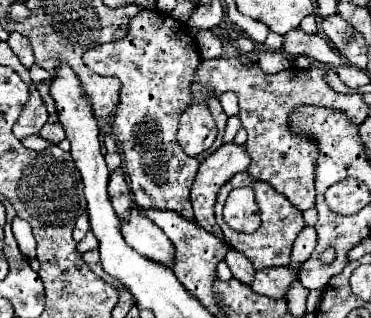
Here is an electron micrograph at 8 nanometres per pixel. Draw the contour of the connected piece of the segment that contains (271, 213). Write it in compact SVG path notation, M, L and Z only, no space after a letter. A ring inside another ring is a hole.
M246 172L242 174L236 174L232 180L228 180L222 188L220 188L220 194L218 194L218 200L216 200L216 218L218 218L218 226L222 228L224 232L224 242L242 252L254 266L256 270L260 268L272 268L272 266L288 266L290 262L290 250L292 250L292 244L296 240L296 236L302 232L304 228L304 220L302 220L302 212L298 208L294 208L284 196L276 194L276 190L272 186L268 186L266 182L256 182L252 180ZM242 186L254 186L254 192L256 192L256 202L260 206L260 216L262 216L262 224L256 232L252 234L242 234L242 232L236 232L232 230L224 220L222 220L222 206L228 198L228 194L234 190L234 188L242 188Z

